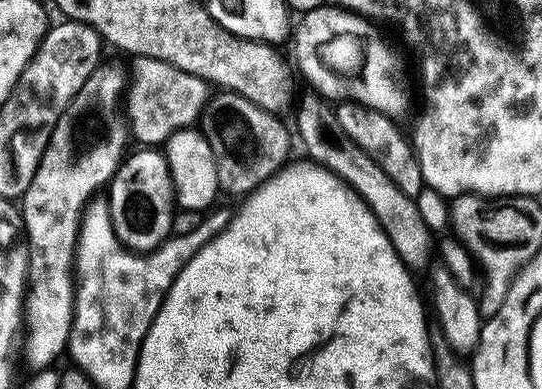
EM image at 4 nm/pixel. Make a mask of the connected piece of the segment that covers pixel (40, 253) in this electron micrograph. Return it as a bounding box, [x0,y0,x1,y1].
[19,62,127,370]

